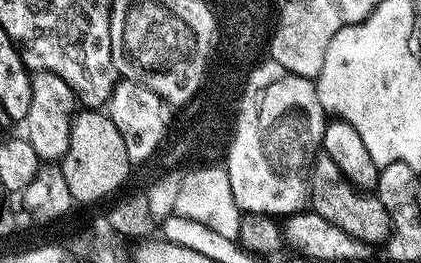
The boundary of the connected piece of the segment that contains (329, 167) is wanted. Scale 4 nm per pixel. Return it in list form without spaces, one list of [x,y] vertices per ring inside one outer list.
[[[323,153],[318,154],[311,168],[309,201],[311,210],[323,217],[323,221],[331,221],[331,225],[343,229],[343,233],[355,237],[361,243],[384,244],[394,230],[392,217],[383,207],[382,201],[377,199],[376,194],[352,187],[347,177],[341,175],[339,165],[335,165],[335,161],[331,161],[331,157]]]

